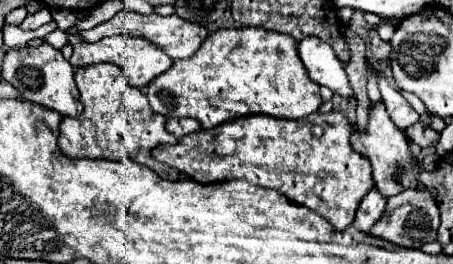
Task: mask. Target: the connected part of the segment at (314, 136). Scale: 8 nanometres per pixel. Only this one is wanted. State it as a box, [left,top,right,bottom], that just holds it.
[152,112,374,230]

